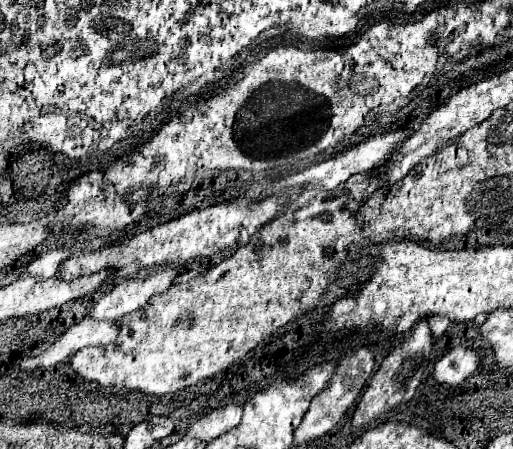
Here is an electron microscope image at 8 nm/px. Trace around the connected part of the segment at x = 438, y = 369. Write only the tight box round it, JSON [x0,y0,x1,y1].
[434,346,480,384]

